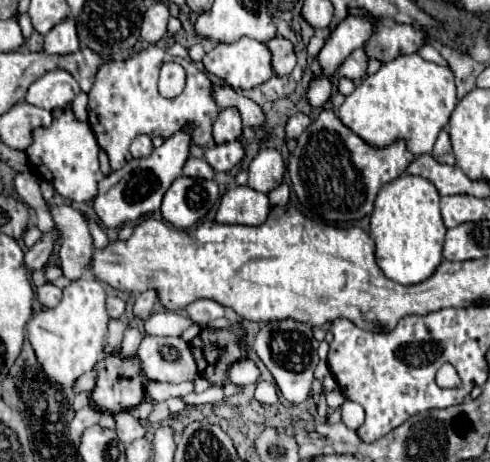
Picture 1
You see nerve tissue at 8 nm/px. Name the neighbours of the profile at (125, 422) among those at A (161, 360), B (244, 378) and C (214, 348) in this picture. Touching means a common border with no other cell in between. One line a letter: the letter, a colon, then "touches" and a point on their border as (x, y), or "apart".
A: apart
B: apart
C: apart

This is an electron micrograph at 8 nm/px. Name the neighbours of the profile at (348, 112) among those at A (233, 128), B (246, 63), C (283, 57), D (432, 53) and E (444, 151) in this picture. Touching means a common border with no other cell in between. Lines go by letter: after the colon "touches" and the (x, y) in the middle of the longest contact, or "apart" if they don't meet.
A: apart
B: apart
C: apart
D: touches (431, 62)
E: touches (436, 138)

